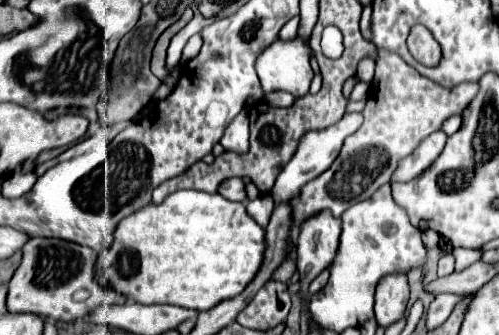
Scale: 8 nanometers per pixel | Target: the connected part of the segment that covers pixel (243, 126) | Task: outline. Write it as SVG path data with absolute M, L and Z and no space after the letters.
M241 110L233 118L233 122L227 126L227 130L221 138L221 146L225 150L237 152L237 154L243 154L249 148L249 118L247 118L245 110Z

